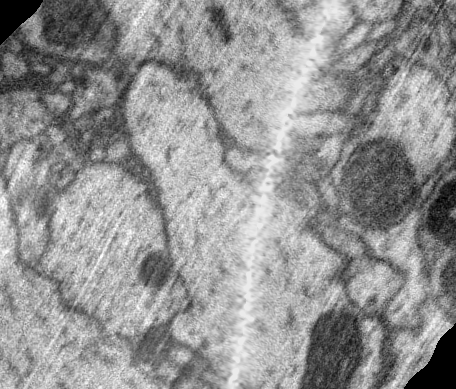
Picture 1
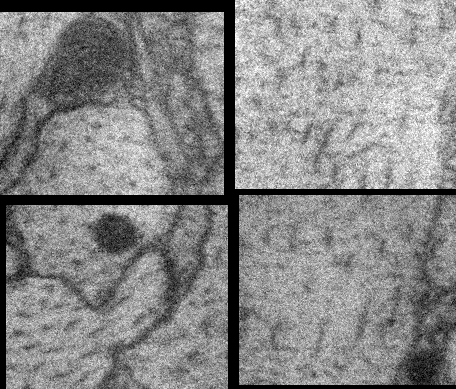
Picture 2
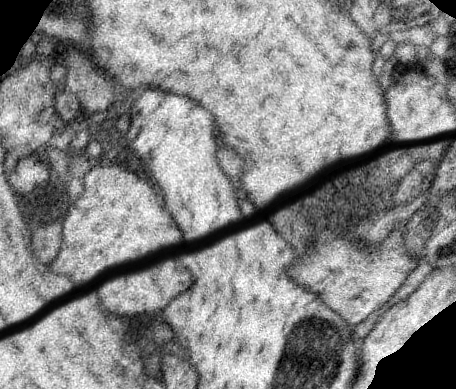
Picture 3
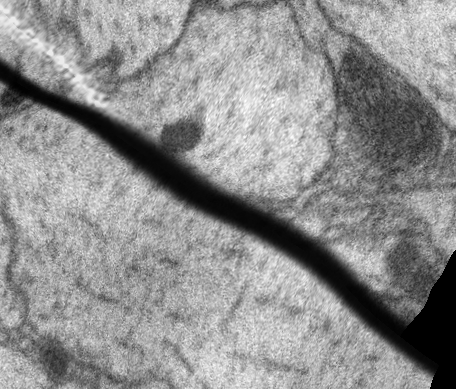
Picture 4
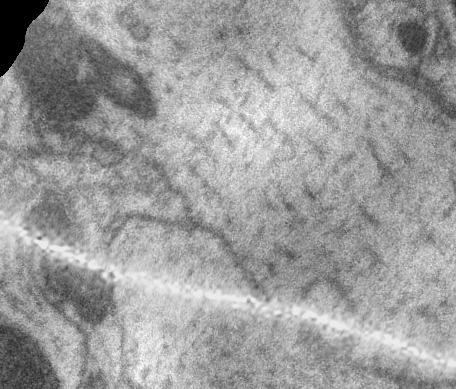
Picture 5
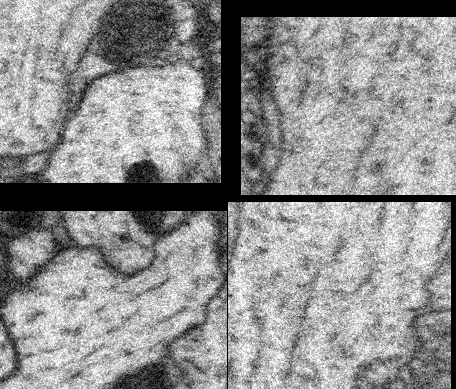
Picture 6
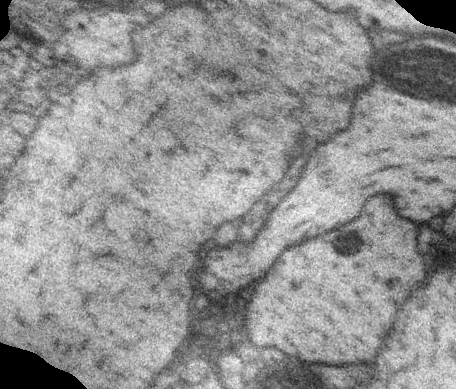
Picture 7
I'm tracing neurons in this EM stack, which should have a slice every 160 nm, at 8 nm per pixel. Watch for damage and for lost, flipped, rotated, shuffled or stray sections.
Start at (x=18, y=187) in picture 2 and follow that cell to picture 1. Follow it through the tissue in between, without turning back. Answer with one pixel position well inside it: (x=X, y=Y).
(x=109, y=241)

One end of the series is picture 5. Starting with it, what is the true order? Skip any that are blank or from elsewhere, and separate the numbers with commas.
5, 4, 2, 6, 7, 3, 1

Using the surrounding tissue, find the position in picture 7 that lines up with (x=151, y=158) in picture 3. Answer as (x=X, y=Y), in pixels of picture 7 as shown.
(x=236, y=287)

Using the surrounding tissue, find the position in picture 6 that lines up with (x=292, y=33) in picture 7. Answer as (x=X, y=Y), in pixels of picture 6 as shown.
(x=275, y=369)

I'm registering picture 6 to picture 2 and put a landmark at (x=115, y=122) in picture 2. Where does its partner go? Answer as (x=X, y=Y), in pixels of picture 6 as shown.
(x=166, y=87)

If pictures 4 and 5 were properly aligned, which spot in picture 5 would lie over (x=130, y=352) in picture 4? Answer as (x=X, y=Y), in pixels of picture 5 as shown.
(x=404, y=110)

